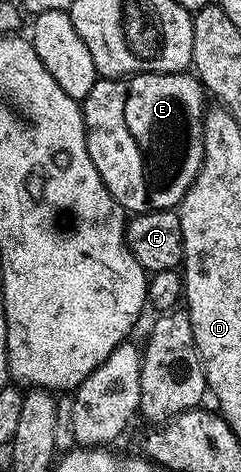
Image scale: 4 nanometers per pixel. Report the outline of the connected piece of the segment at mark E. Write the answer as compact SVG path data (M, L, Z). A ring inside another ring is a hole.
M189 72L179 74L131 74L128 78L98 77L97 83L91 88L91 92L83 99L87 152L91 152L91 164L95 164L95 172L99 172L103 184L107 184L111 196L120 204L122 210L133 214L145 214L148 210L172 210L180 207L183 196L187 196L187 188L191 188L191 184L203 164L203 124L205 123L205 111L207 109L205 98L207 99L207 91L201 85L200 78Z

